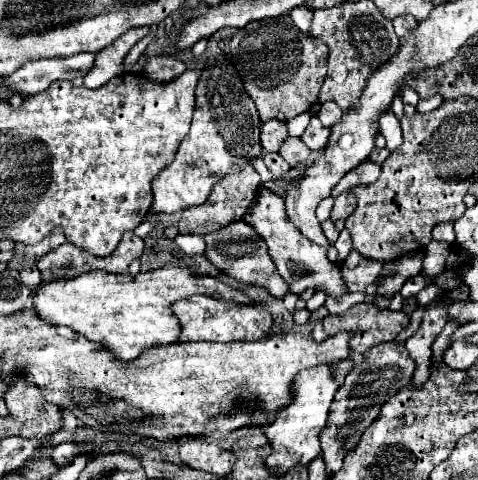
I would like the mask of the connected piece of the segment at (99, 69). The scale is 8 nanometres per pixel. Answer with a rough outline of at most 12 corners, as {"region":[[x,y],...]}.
{"region":[[150,27],[130,29],[98,51],[83,77],[95,89],[124,73],[128,51]]}

